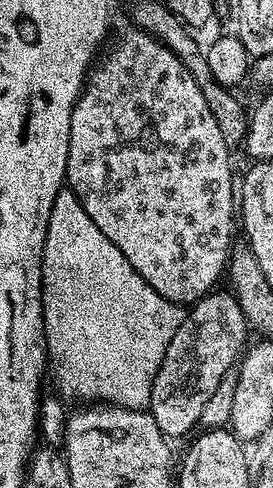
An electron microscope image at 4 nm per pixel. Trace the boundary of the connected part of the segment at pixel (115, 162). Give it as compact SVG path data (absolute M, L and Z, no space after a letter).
M143 31L131 32L93 64L88 80L84 83L84 89L76 100L76 106L70 115L70 151L66 159L66 185L82 203L86 215L94 219L98 231L102 231L102 235L106 235L106 239L110 239L110 243L114 243L114 247L118 247L118 251L126 255L130 267L134 267L134 271L138 271L138 275L142 275L142 279L146 279L146 283L150 283L150 287L154 287L158 295L170 299L176 305L191 307L217 288L216 280L225 276L229 252L234 245L234 185L232 189L232 165L228 162L230 150L222 139L222 130L219 129L214 114L210 112L210 106L198 88L198 83L194 83L190 71L182 67L182 59L178 59L178 55L174 55L174 51L170 51L170 47L162 44L157 37Z

